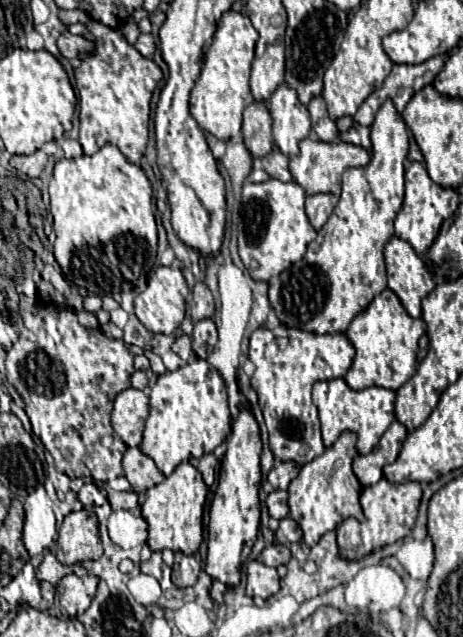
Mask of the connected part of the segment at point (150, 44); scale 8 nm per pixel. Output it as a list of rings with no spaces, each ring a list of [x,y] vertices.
[[[140,34],[134,46],[136,46],[136,50],[138,50],[142,56],[146,56],[146,58],[152,58],[152,54],[154,54],[154,50],[156,50],[152,34]]]

